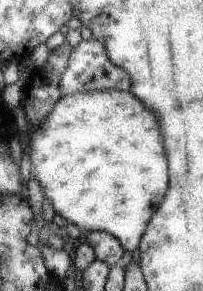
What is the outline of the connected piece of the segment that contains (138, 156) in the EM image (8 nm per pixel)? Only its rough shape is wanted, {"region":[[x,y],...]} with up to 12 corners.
{"region":[[130,91],[60,96],[26,135],[55,214],[136,253],[167,191]]}

